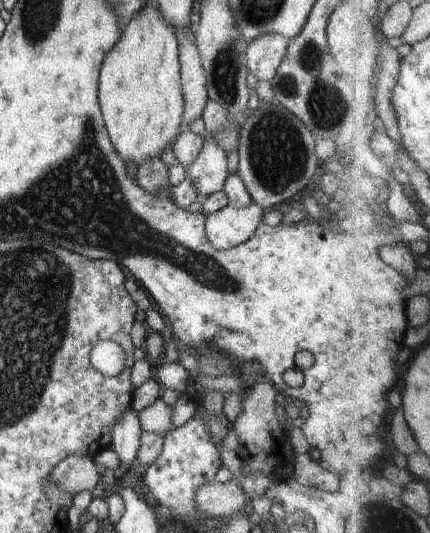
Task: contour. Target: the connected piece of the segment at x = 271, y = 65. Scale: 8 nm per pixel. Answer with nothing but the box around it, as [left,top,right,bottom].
[246,34,290,82]

